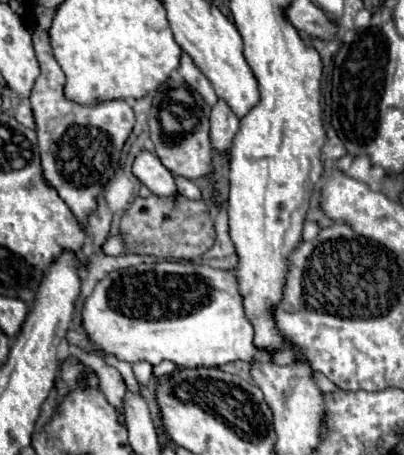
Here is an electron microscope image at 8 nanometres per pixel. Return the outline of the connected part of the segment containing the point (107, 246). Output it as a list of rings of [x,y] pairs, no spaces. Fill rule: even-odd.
[[[120,235],[108,237],[108,241],[102,245],[102,251],[106,255],[122,255],[124,253],[124,239],[120,239]]]

